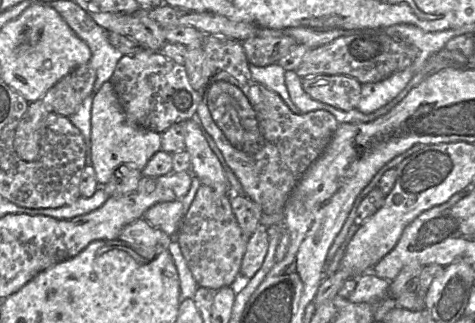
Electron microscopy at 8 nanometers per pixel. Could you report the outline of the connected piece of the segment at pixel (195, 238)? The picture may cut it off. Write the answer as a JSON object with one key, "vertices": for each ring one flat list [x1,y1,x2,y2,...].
{"vertices":[[204,184,199,186,175,237,197,284,213,290,230,287,241,276,248,239,232,211,230,195]]}

